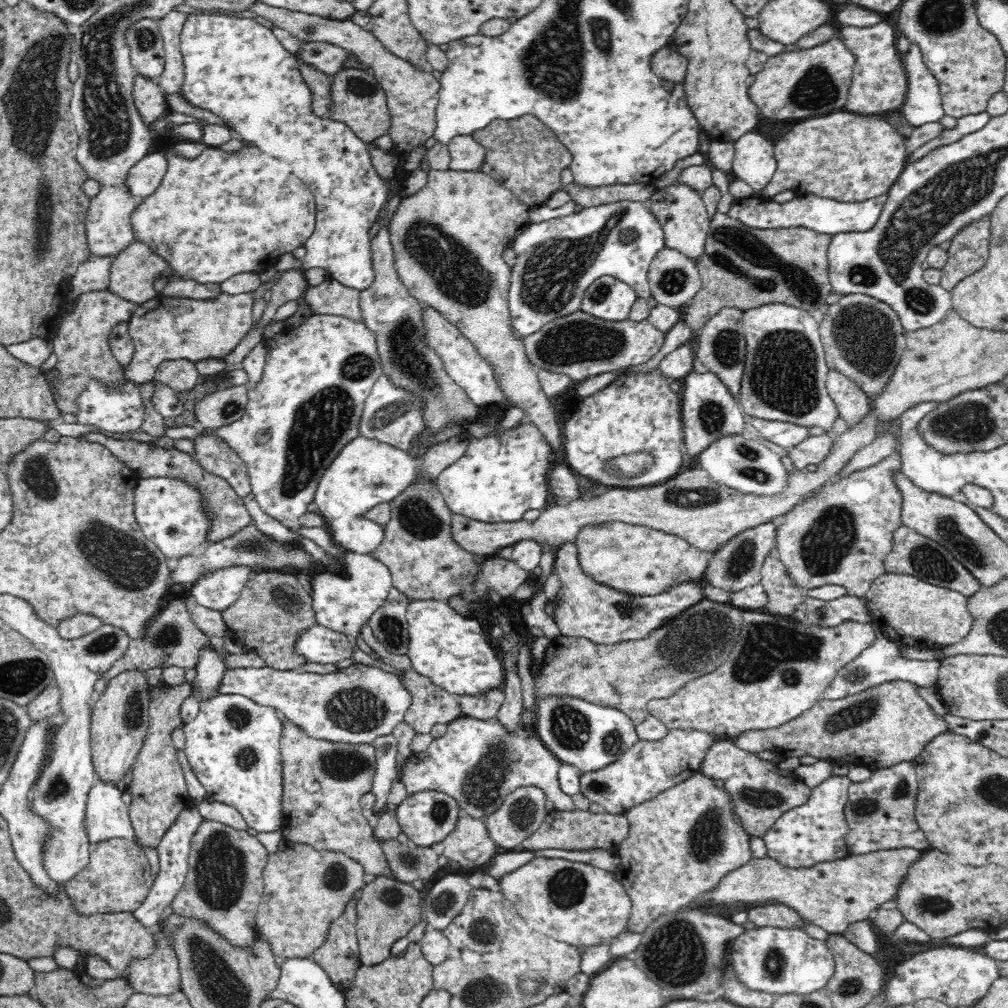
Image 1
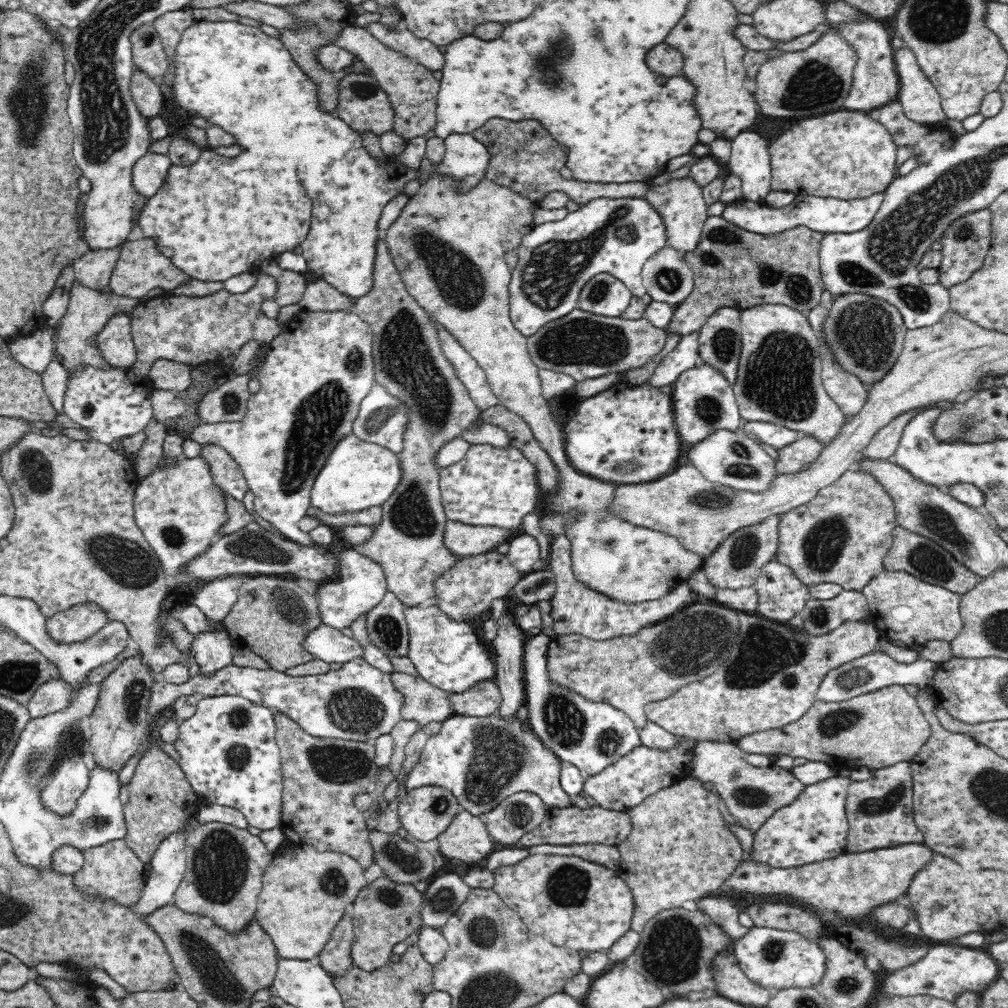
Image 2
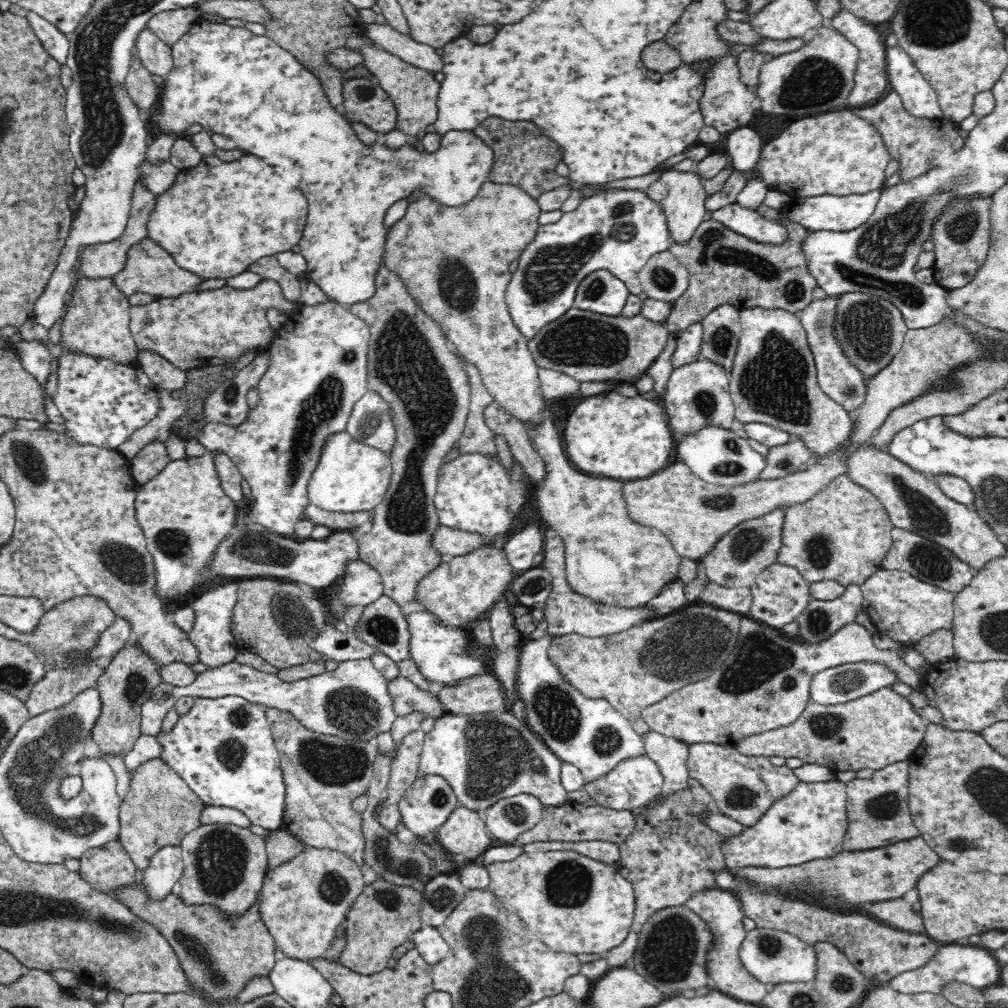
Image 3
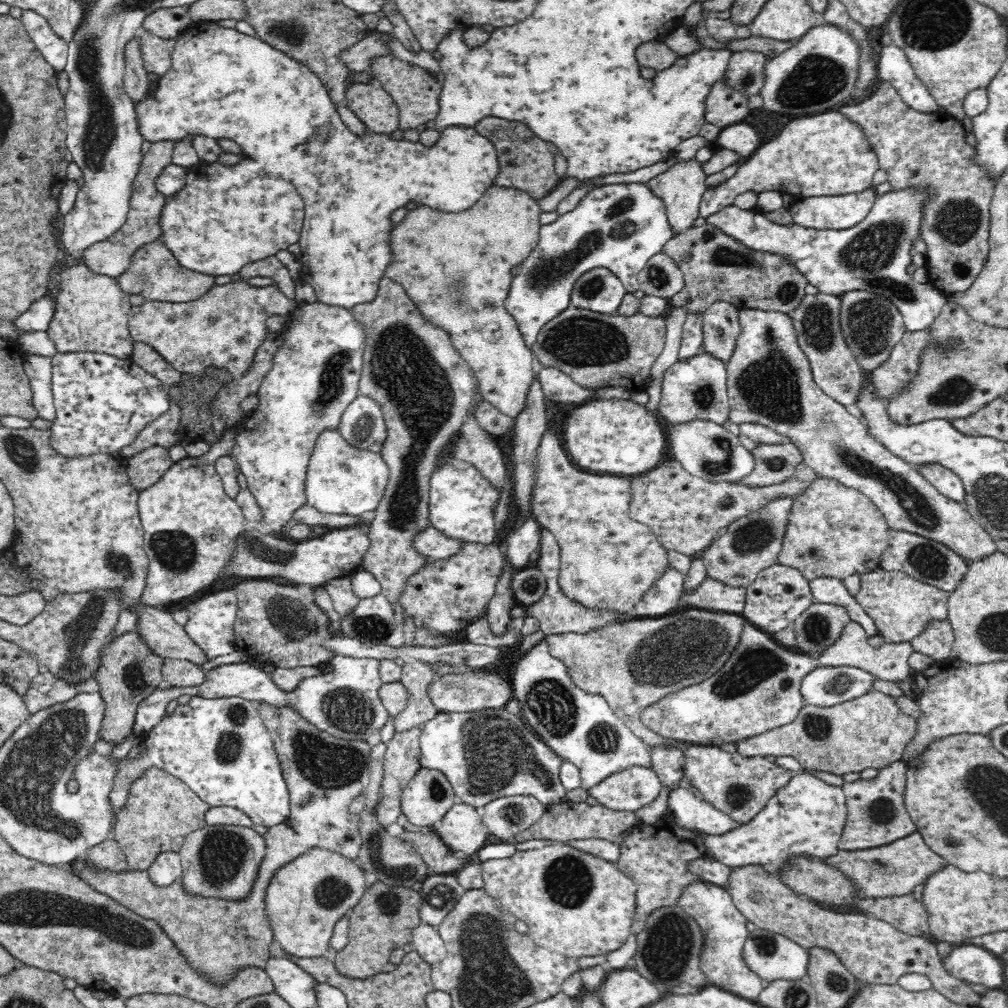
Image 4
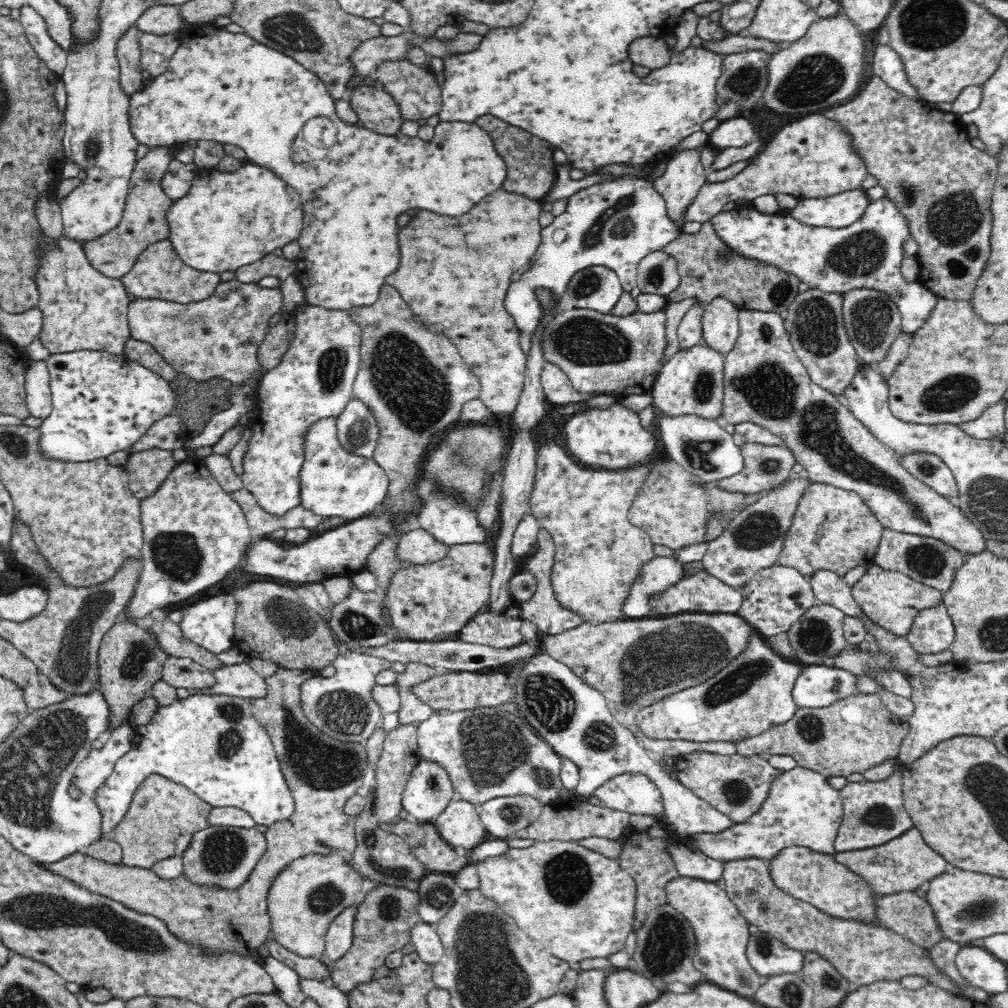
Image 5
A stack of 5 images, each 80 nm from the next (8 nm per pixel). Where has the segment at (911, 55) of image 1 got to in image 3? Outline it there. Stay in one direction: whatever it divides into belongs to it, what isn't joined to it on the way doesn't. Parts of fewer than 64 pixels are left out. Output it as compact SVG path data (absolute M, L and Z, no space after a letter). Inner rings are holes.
M896 45L887 48L886 60L889 84L900 95L906 111L920 118L942 118L943 110L938 108L936 91L916 68L912 57Z

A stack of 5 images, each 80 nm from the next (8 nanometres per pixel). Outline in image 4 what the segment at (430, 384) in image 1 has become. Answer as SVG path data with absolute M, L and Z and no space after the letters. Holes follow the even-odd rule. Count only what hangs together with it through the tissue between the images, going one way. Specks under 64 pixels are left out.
M382 276L376 298L372 302L352 306L350 310L353 317L365 326L367 338L360 395L368 395L382 407L388 431L380 453L389 468L389 482L380 504L376 506L375 517L367 533L370 546L366 548L360 565L377 578L381 593L392 604L399 604L410 577L430 563L427 556L415 549L413 542L416 535L432 527L429 518L432 474L445 462L461 427L468 419L472 396L479 383L472 368L455 350L448 333L425 319L400 283Z

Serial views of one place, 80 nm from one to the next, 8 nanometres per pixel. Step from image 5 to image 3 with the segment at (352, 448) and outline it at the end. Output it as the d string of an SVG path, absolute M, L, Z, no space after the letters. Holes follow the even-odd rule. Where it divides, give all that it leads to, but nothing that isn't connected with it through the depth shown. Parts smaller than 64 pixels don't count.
M369 391L355 405L347 433L362 444L390 454L396 442L396 425L389 402L376 391Z

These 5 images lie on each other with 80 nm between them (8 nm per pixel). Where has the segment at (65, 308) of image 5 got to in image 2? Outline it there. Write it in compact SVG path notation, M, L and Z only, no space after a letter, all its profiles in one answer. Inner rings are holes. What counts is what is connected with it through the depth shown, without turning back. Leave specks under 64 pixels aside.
M126 313L110 317L97 336L97 344L112 367L132 367L136 361L136 348L131 335L131 317Z

